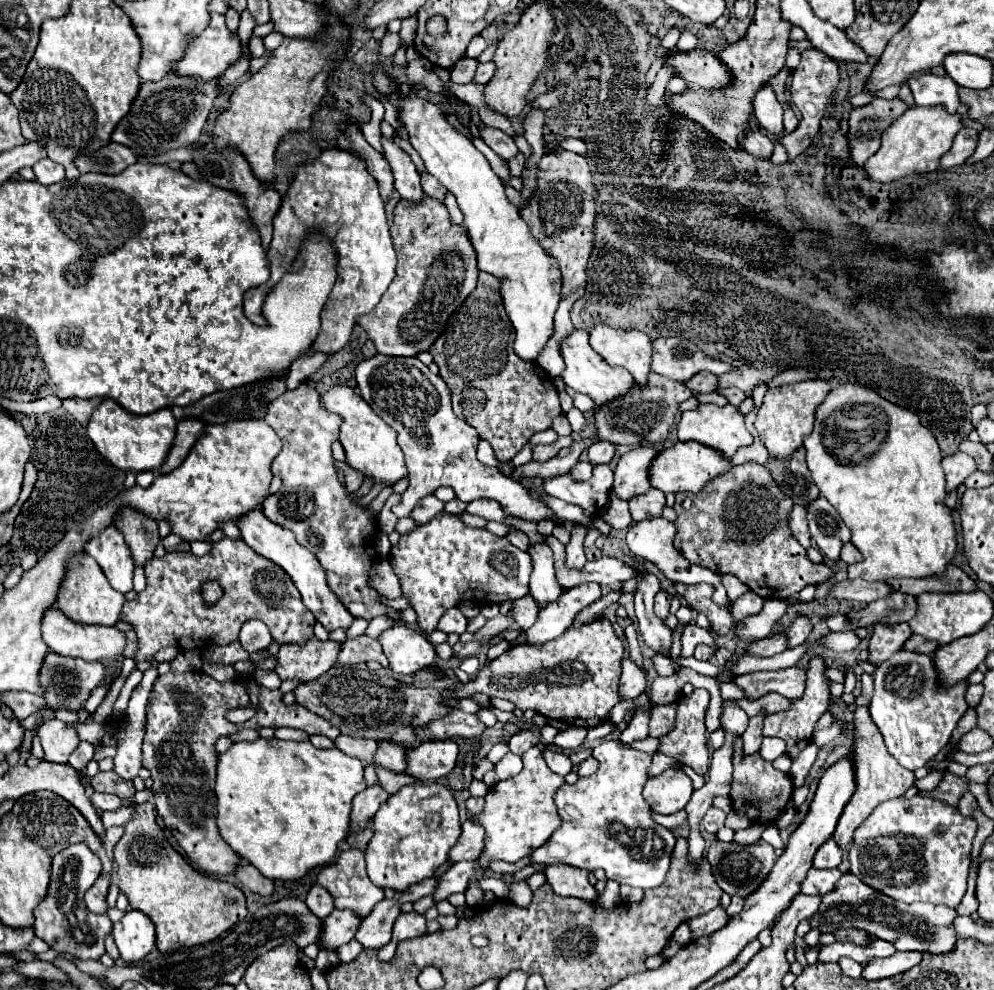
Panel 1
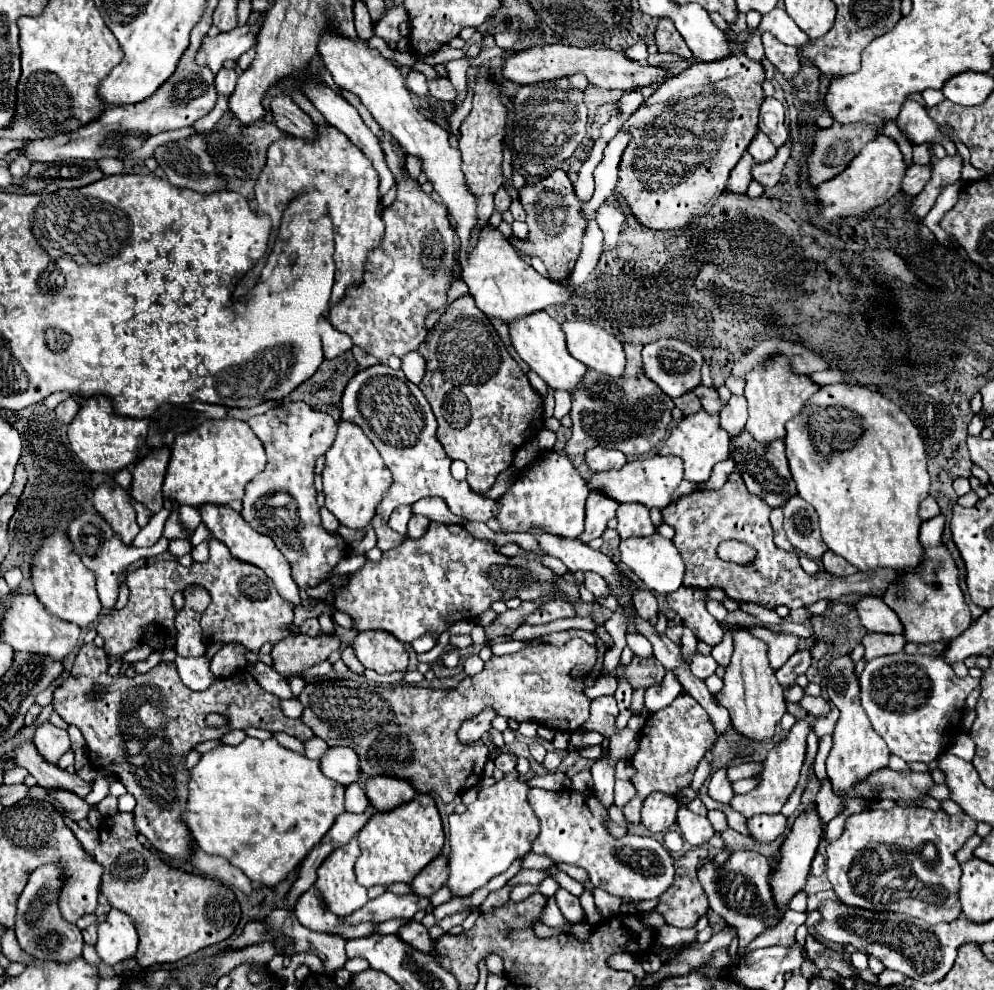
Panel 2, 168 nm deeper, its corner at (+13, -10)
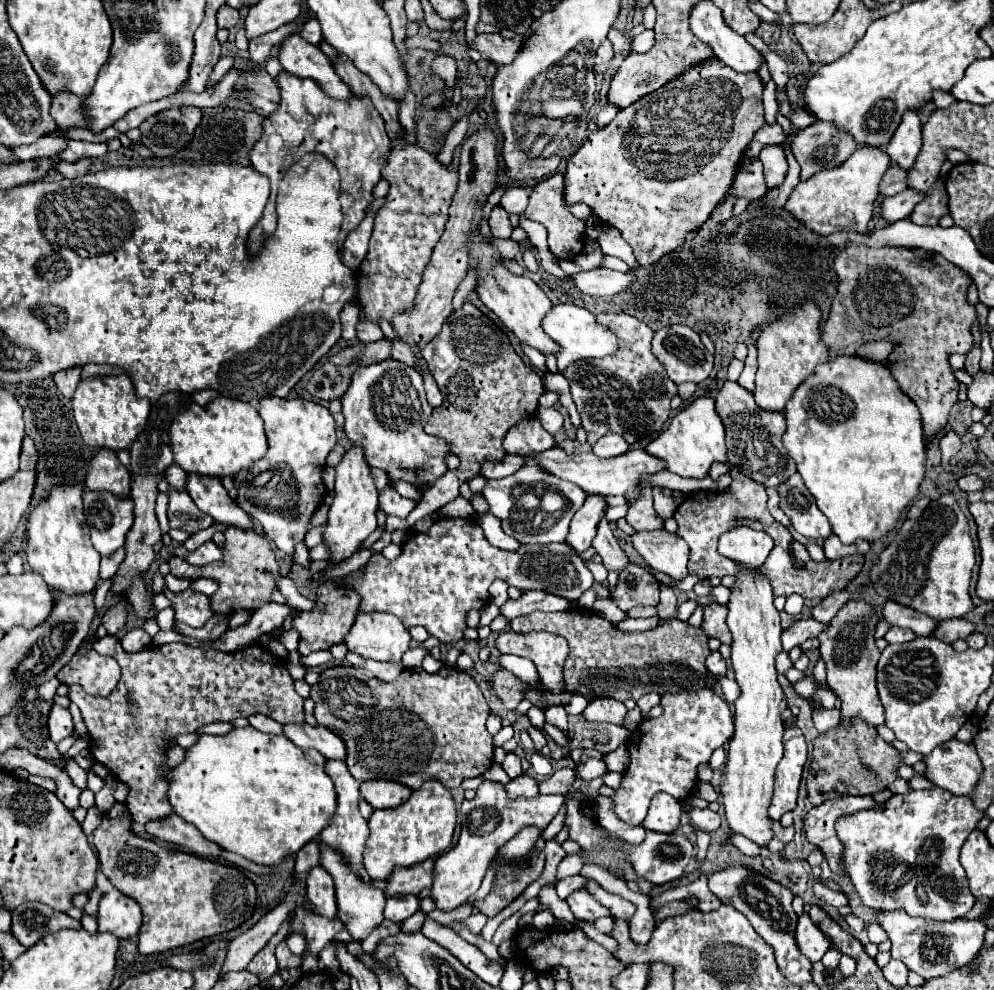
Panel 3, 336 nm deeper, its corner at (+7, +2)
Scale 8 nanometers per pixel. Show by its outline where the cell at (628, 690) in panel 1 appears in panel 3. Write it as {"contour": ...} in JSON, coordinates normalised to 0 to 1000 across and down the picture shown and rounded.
{"contour":[[[598,706],[592,710],[592,714],[588,716],[588,724],[590,728],[610,728],[610,730],[618,730],[618,732],[626,732],[628,730],[628,722],[630,722],[630,714],[628,710],[620,708],[620,706]]]}

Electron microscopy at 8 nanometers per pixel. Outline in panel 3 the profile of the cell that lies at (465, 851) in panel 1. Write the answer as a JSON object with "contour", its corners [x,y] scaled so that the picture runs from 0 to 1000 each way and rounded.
{"contour":[[[437,868],[425,870],[410,878],[398,878],[388,888],[388,892],[390,892],[386,898],[388,906],[421,904],[425,898],[435,896],[435,876],[437,876]]]}

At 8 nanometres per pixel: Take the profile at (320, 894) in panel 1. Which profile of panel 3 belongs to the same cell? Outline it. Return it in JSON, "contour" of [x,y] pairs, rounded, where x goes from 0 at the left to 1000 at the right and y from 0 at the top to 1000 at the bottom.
{"contour":[[[314,876],[308,886],[308,898],[310,908],[316,914],[316,920],[324,926],[338,928],[338,904],[330,880],[326,880],[324,876]]]}

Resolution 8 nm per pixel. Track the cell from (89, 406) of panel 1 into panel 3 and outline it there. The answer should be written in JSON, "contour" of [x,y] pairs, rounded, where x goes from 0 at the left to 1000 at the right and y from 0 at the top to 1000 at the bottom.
{"contour":[[[72,371],[72,373],[64,373],[60,377],[54,379],[54,385],[56,385],[56,391],[62,395],[64,401],[72,401],[78,387],[80,387],[80,377],[82,377],[82,371]]]}

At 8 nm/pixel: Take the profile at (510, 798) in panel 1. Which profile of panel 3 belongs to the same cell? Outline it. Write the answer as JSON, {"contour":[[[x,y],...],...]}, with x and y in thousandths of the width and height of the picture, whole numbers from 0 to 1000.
{"contour":[[[487,789],[481,799],[479,807],[467,809],[463,815],[463,833],[465,841],[459,856],[445,862],[437,872],[437,894],[433,908],[439,912],[441,920],[455,920],[469,912],[483,896],[487,882],[495,868],[499,866],[501,858],[509,854],[525,835],[539,833],[547,837],[563,819],[567,811],[567,803],[543,803],[537,807],[521,807],[515,809],[507,801],[505,791]]]}

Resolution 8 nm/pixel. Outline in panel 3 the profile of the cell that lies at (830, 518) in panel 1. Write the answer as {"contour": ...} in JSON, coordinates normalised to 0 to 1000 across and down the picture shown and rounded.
{"contour":[[[799,478],[793,486],[783,490],[785,514],[795,522],[799,534],[817,544],[831,544],[837,534],[829,518],[823,514],[817,498],[811,494],[807,482]]]}

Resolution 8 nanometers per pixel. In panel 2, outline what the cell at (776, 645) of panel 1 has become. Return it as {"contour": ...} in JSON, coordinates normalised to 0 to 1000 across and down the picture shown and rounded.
{"contour":[[[754,633],[754,637],[773,652],[773,668],[777,676],[785,676],[801,658],[803,658],[803,643],[791,639],[777,639],[767,633]]]}

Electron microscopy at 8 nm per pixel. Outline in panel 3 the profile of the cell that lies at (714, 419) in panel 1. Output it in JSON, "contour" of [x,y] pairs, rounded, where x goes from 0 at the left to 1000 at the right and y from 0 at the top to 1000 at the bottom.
{"contour":[[[704,401],[696,405],[690,413],[686,413],[658,445],[650,449],[650,458],[670,468],[670,476],[676,476],[684,482],[708,484],[716,472],[716,468],[732,468],[730,464],[730,445],[728,445],[728,429],[720,417],[716,401]]]}

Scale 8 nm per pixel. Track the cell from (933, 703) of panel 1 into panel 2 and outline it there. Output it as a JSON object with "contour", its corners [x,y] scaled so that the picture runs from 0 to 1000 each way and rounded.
{"contour":[[[905,658],[891,664],[881,664],[879,668],[871,670],[869,680],[865,682],[865,708],[879,738],[891,748],[897,763],[907,765],[911,771],[936,771],[952,759],[956,746],[962,742],[970,720],[970,706],[976,702],[980,694],[984,694],[984,686],[978,686],[976,682],[964,686],[958,674],[952,672],[946,664],[913,662]]]}

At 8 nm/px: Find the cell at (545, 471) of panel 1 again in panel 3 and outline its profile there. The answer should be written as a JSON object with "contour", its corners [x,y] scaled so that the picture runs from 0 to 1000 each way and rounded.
{"contour":[[[602,316],[600,324],[620,336],[620,357],[606,363],[577,365],[565,379],[573,387],[575,403],[586,421],[586,431],[590,433],[594,449],[610,437],[622,437],[632,447],[640,447],[666,435],[666,429],[674,419],[674,403],[680,399],[680,387],[676,387],[654,355],[658,334],[652,328],[630,316]]]}

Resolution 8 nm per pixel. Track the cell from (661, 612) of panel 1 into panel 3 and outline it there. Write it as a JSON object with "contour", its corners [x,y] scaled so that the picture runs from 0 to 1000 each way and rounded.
{"contour":[[[634,569],[622,583],[622,591],[614,597],[618,609],[632,617],[640,611],[662,611],[662,587],[648,573]]]}

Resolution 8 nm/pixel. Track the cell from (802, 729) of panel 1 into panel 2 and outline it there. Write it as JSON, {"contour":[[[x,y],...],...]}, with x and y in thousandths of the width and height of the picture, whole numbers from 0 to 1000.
{"contour":[[[803,726],[799,730],[799,734],[793,738],[793,742],[783,748],[771,763],[771,769],[769,769],[769,779],[767,779],[767,789],[765,793],[751,801],[751,803],[740,803],[736,809],[734,809],[734,815],[742,821],[746,821],[751,827],[757,825],[757,823],[763,823],[763,821],[785,821],[789,809],[793,807],[793,803],[799,799],[801,791],[803,791],[803,783],[805,783],[805,775],[807,775],[807,769],[809,769],[809,761],[811,761],[811,742],[815,740],[815,730],[813,726]]]}

